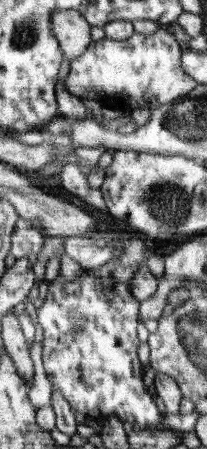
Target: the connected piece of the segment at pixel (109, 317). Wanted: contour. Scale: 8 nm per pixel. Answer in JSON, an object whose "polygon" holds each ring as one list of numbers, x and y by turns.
{"polygon":[[130,239,125,241,123,253,117,256,117,258,111,259,101,265,101,267,94,267,92,269,85,269,85,272,79,276,75,281,68,281,59,274,54,280,49,281,49,288,47,290,46,298,40,309,37,309,37,316,39,317,39,324,43,328,44,340,42,347,42,361,44,370,49,378,50,383,57,384,63,398,67,399,72,409,83,415,97,418,97,415,115,415,124,422,146,426,147,428,160,427,161,411,159,407,155,405,153,397,149,395,149,391,145,389,145,383,143,383,143,365,139,363,139,357,137,357,137,349,139,349,139,339,137,339,137,313,140,313,139,299,133,295,132,289,129,288,129,283,133,280,133,275,141,268,141,261,148,259,147,247,141,239]]}

